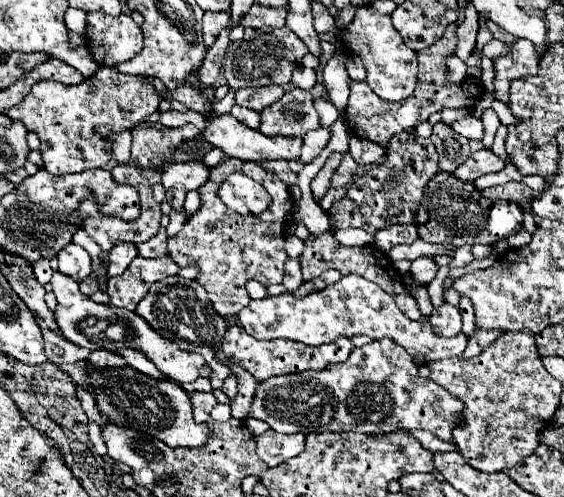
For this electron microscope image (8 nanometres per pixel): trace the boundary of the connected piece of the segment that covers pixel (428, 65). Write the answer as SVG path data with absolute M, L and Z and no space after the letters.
M456 22L448 24L444 36L436 44L418 52L418 64L420 64L418 84L416 84L416 90L410 98L400 100L400 102L386 102L370 90L368 82L352 80L350 82L350 100L348 100L348 108L346 108L346 124L348 124L350 132L360 138L366 138L366 140L372 140L376 144L386 146L386 142L392 134L414 132L414 128L420 122L428 120L430 114L438 112L438 104L442 104L442 108L472 110L474 104L482 96L480 82L476 78L466 78L462 84L454 84L454 82L450 82L450 74L446 70L446 58L456 54L456 28L458 28Z

